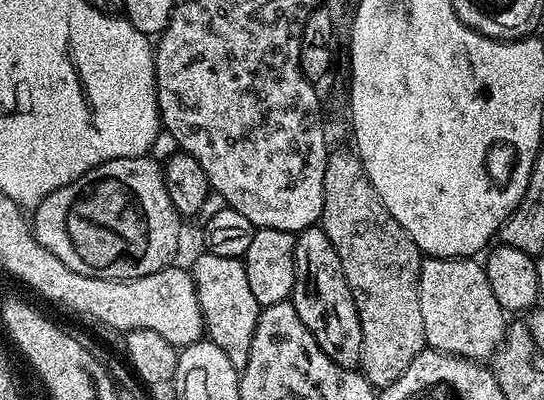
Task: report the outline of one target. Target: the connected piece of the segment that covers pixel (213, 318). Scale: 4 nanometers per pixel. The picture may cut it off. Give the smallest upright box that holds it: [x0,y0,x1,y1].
[190,252,261,372]

